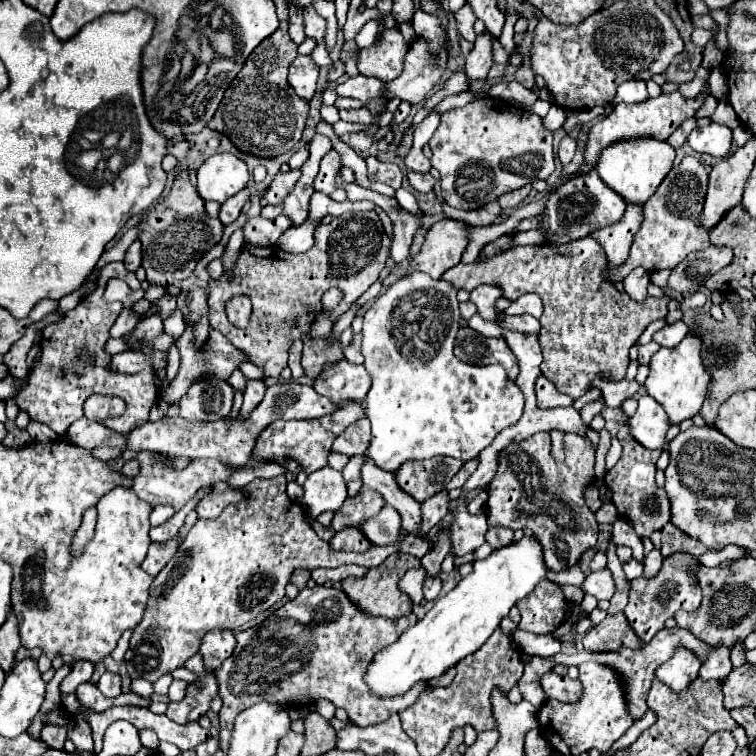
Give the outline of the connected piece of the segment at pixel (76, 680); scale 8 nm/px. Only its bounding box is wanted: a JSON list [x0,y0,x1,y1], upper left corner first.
[61,660,95,692]

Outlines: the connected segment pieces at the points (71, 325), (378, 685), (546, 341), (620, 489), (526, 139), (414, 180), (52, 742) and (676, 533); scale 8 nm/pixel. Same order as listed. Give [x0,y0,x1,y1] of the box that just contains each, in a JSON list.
[[15,262,159,436],[363,536,547,698],[445,236,671,400],[605,424,671,538],[429,98,555,210],[407,170,435,192],[41,724,67,748],[661,524,707,558]]

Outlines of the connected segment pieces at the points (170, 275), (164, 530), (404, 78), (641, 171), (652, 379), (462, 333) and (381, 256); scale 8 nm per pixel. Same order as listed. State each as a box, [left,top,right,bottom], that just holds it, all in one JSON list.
[[139,170,223,286],[151,485,214,542],[383,40,447,106],[595,140,675,206],[645,336,711,426],[455,326,519,380],[209,210,391,378]]

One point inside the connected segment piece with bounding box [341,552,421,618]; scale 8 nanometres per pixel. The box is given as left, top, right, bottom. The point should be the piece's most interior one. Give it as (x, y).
(376, 593)

